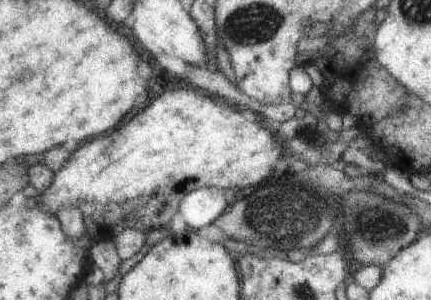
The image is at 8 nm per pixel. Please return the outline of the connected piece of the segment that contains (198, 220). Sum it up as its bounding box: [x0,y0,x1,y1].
[178,187,230,231]

